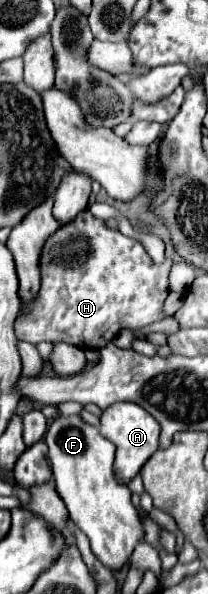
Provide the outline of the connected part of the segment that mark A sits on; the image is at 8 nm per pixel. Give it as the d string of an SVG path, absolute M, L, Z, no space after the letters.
M119 402L103 410L101 434L117 446L115 478L119 484L129 484L159 448L159 424L155 422L155 418L151 418L151 414L147 414L141 406L135 406L133 402Z

